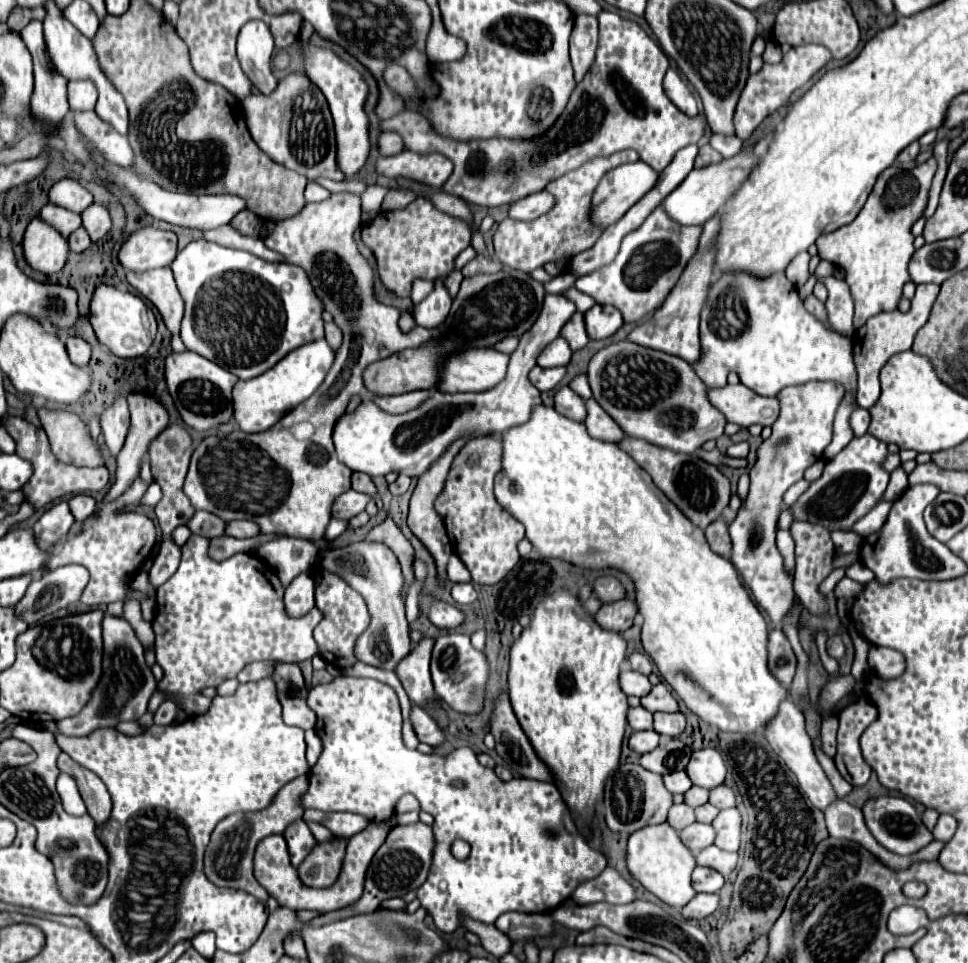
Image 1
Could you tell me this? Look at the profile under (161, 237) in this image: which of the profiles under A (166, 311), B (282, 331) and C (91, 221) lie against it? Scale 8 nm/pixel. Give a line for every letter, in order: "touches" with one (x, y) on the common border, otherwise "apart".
A: touches (148, 270)
B: touches (174, 258)
C: apart

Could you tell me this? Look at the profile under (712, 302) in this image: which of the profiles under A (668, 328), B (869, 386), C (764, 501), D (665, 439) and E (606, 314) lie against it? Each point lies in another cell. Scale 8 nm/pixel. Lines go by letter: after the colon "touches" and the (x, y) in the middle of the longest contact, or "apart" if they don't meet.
A: touches (699, 323)
B: touches (855, 367)
C: touches (815, 380)
D: touches (699, 376)
E: apart

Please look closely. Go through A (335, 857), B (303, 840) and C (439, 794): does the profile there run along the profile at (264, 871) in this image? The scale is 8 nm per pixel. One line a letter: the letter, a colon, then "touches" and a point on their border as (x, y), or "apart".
A: touches (332, 884)
B: touches (288, 853)
C: touches (378, 823)

